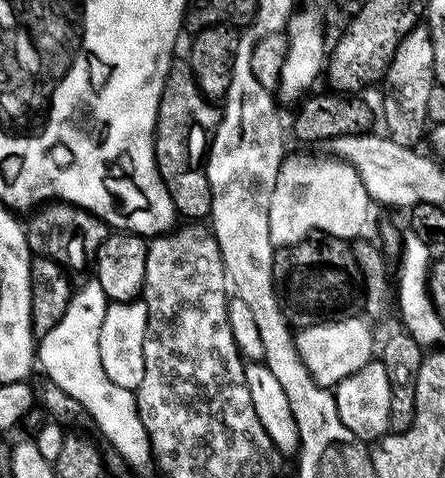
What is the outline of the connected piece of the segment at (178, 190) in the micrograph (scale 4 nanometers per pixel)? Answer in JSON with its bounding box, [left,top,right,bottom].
[155,63,211,218]

